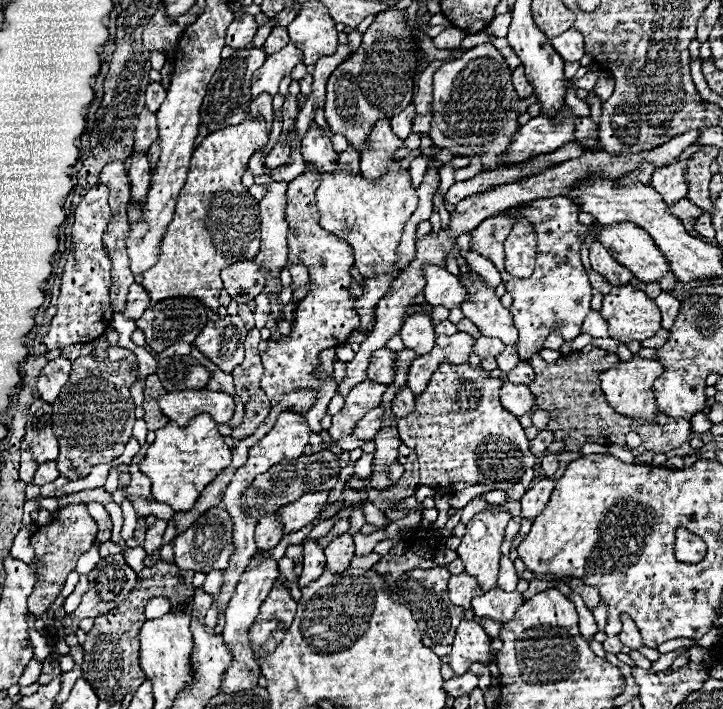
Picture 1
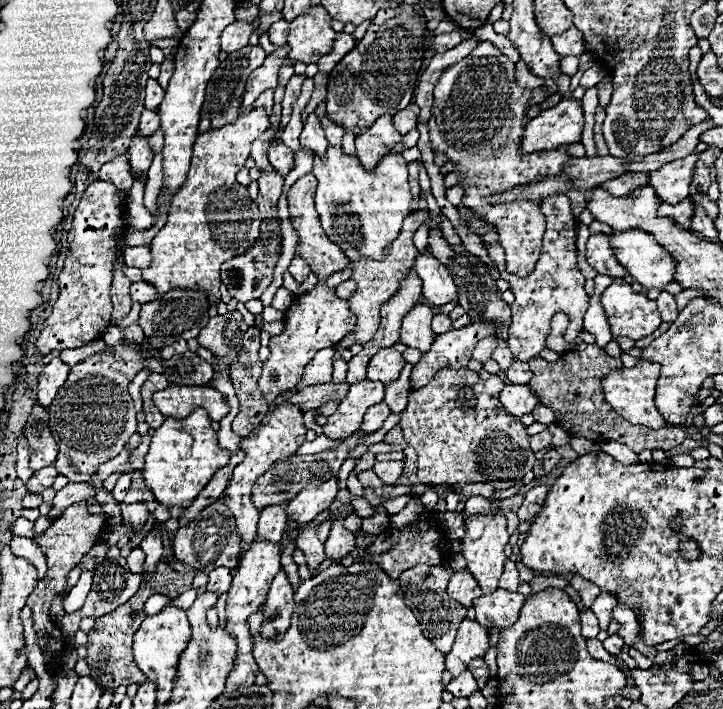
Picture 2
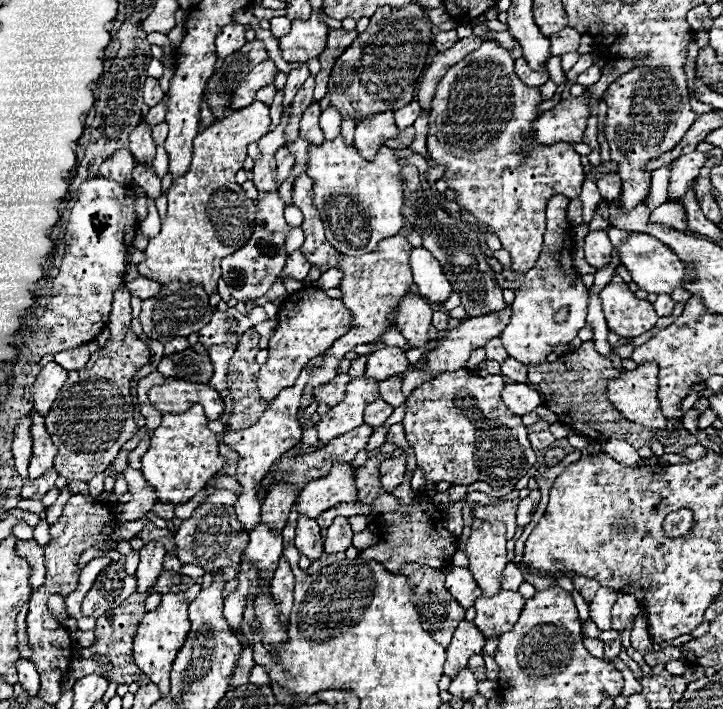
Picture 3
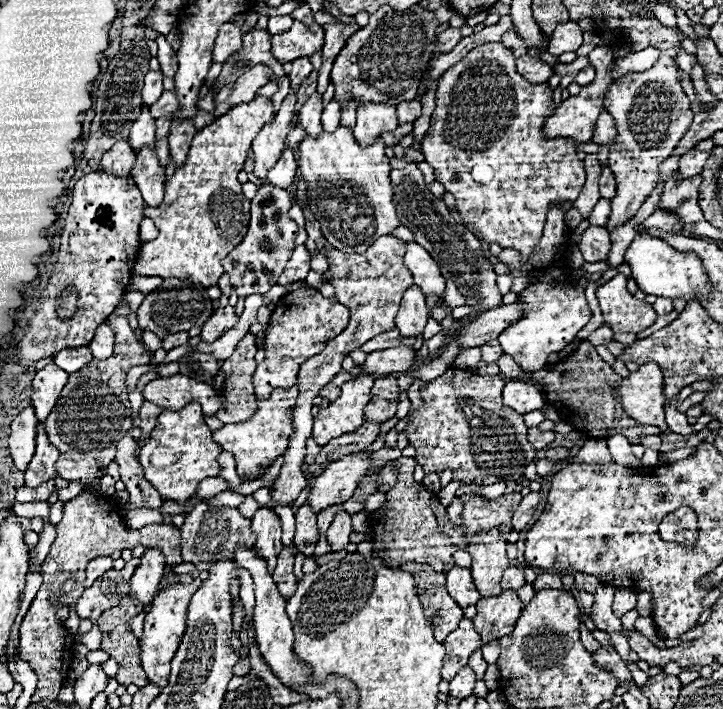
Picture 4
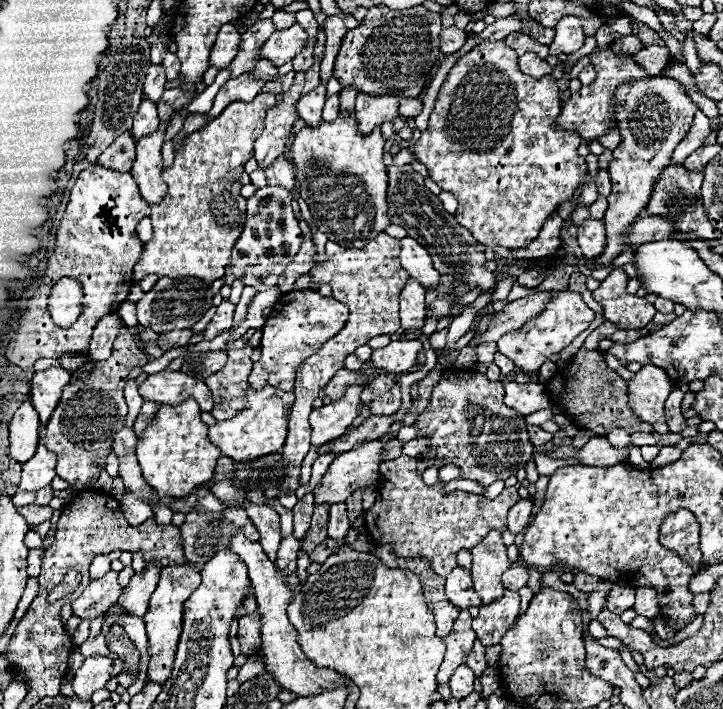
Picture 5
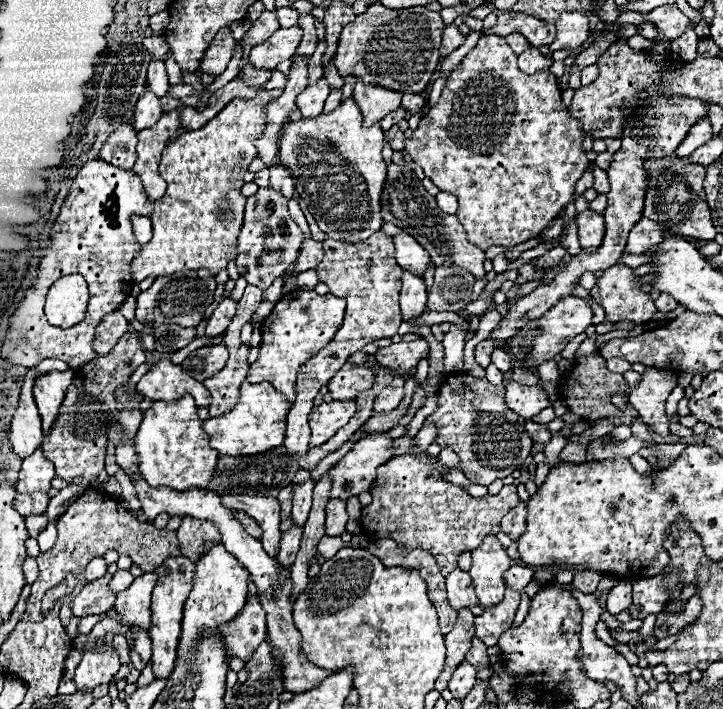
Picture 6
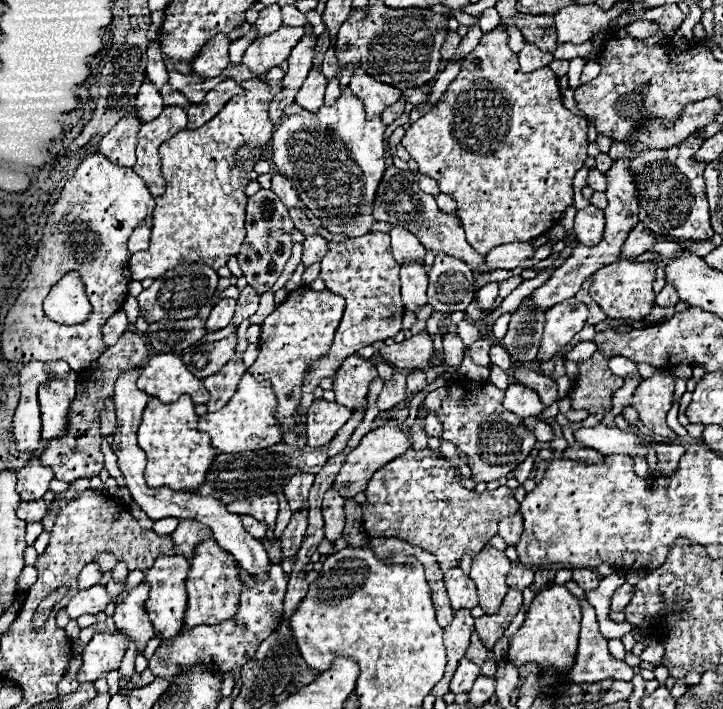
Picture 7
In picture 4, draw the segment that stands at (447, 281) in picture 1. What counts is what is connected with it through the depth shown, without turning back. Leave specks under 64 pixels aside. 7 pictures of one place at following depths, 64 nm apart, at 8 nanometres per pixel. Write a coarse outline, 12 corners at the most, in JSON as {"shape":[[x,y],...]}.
{"shape":[[416,242],[406,244],[404,264],[424,294],[442,296],[446,278]]}

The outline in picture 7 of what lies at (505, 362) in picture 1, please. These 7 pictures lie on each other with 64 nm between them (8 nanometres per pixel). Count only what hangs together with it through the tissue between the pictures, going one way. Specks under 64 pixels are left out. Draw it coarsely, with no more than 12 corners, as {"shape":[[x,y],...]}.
{"shape":[[488,338],[464,350],[476,366],[490,366]]}

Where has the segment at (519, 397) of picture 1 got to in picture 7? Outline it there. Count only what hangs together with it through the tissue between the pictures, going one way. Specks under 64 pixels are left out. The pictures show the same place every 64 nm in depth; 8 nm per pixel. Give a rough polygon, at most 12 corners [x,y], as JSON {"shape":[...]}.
{"shape":[[510,384],[504,408],[520,418],[544,410],[540,396],[528,386]]}

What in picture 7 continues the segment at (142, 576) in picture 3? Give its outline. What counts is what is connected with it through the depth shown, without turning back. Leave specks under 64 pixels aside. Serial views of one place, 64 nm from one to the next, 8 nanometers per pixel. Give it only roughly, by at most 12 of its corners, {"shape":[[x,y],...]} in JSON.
{"shape":[[136,586],[116,606],[116,628],[126,630],[138,654],[154,638],[144,610],[148,590]]}

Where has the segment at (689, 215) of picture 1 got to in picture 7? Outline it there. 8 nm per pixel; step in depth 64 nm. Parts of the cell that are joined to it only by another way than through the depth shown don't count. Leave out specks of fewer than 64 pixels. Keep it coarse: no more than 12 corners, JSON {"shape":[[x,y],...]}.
{"shape":[[638,222],[622,246],[620,258],[636,258],[656,244]]}

